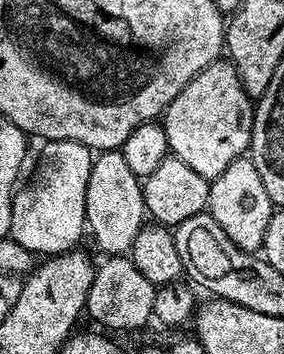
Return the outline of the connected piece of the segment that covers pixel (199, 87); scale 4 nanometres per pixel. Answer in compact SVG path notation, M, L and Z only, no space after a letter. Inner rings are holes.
M224 60L210 63L174 96L162 115L171 157L190 164L198 176L217 178L237 156L245 153L246 140L252 136L253 113L253 99L248 97L235 66Z

